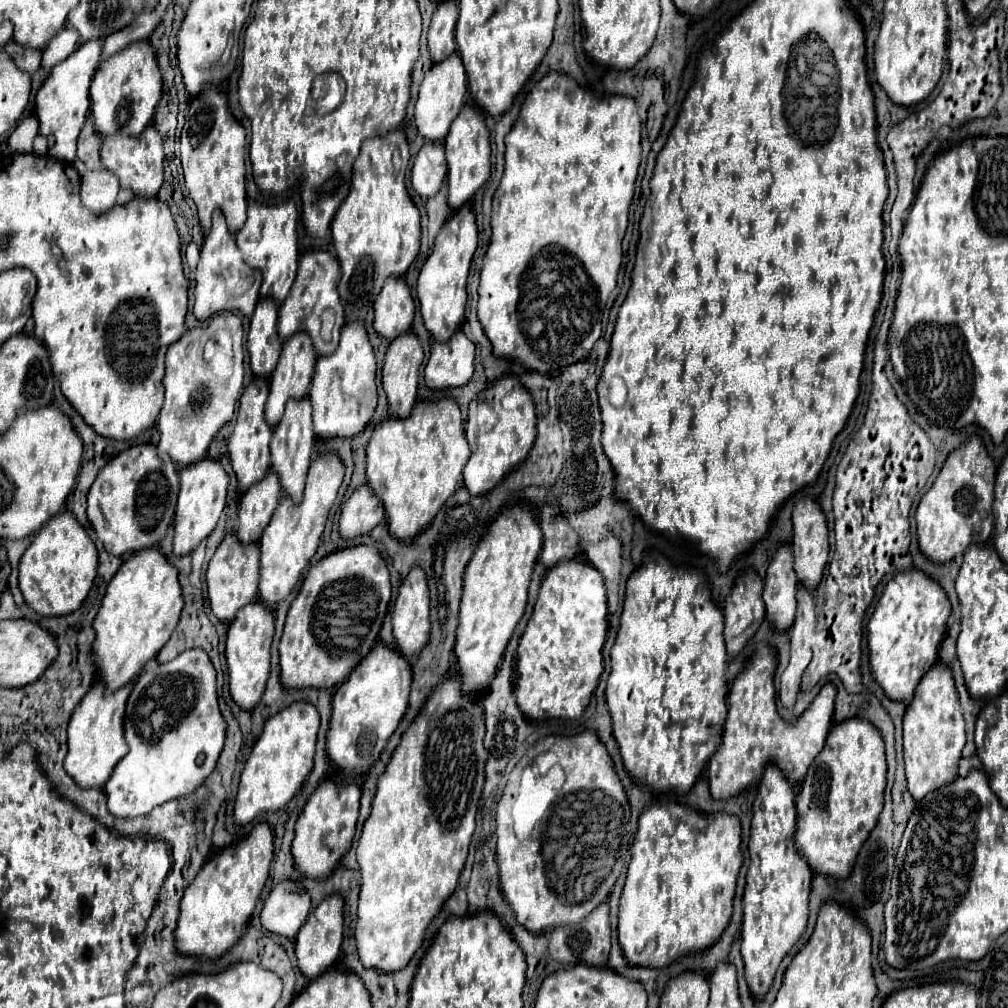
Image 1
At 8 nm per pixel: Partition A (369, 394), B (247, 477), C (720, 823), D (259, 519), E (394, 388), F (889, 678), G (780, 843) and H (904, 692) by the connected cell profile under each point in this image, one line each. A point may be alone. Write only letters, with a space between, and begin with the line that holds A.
A
B
C
D
E
F H
G

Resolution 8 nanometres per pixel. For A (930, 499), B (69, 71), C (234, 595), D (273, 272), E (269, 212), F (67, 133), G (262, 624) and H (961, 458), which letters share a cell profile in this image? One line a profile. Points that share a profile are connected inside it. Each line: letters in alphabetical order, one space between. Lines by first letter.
A H
B F
C
D E
G

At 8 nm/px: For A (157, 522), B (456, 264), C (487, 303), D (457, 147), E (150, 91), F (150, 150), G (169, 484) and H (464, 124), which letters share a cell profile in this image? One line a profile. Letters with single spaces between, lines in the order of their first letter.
A G
B
C
D H
E
F

